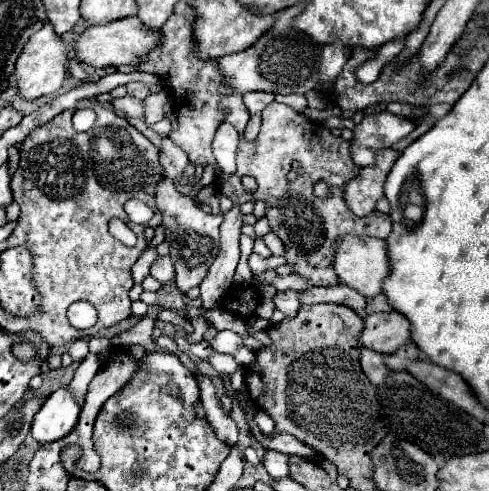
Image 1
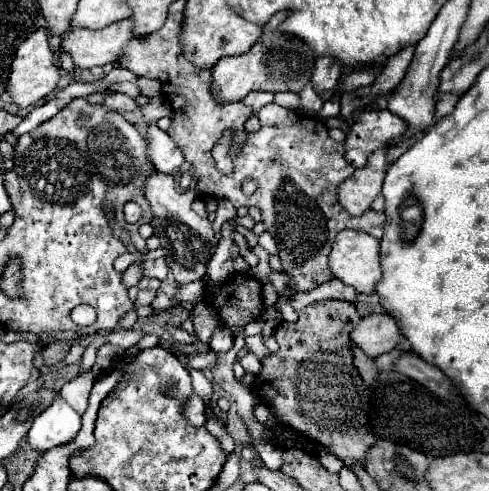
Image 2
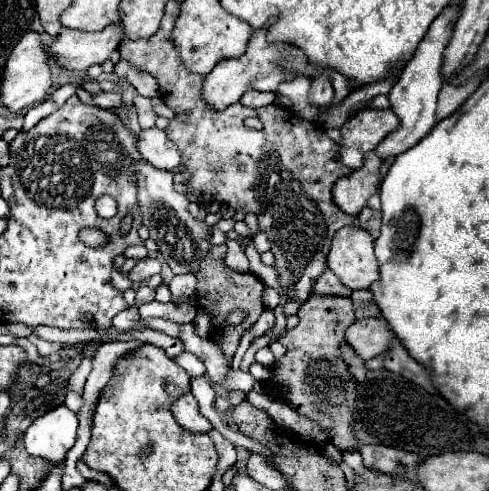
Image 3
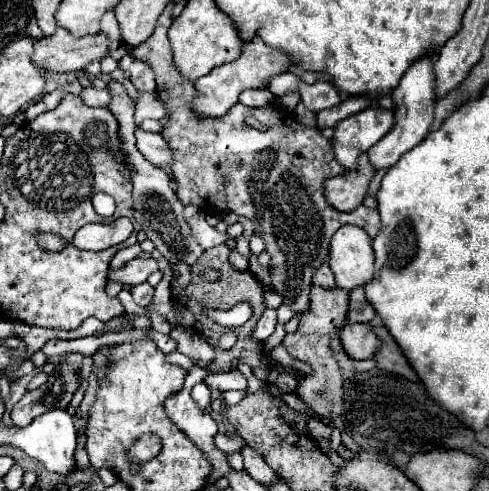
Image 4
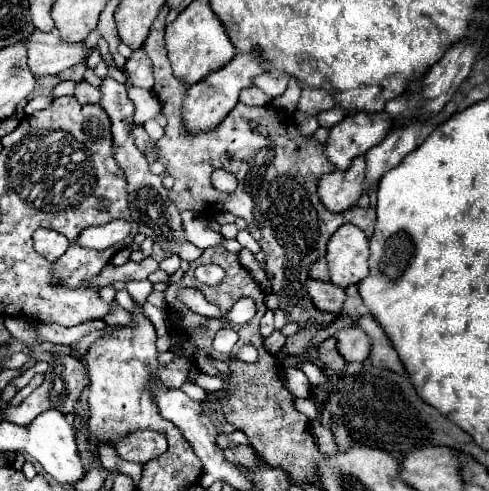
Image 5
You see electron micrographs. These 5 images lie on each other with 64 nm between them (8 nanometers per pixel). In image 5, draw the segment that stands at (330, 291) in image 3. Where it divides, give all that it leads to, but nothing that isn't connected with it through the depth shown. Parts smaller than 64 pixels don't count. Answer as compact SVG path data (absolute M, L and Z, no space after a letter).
M326 258L316 260L316 264L312 264L310 268L310 278L314 280L322 280L322 282L330 282L330 274L328 274L328 262Z

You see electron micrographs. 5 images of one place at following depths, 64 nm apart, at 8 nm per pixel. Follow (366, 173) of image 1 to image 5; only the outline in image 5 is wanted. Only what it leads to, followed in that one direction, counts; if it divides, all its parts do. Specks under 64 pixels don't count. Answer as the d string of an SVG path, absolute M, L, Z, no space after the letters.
M358 156L352 162L352 168L346 172L330 172L324 174L318 182L318 194L326 208L332 212L344 212L356 206L364 192L364 178L366 178L366 162L364 156Z

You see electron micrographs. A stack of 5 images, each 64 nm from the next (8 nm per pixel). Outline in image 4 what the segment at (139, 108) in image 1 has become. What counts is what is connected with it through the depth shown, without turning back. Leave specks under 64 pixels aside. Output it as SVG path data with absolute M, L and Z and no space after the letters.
M84 88L84 90L82 90L82 100L84 100L84 104L88 104L88 106L104 106L104 108L106 108L106 106L110 104L112 96L110 96L108 90Z

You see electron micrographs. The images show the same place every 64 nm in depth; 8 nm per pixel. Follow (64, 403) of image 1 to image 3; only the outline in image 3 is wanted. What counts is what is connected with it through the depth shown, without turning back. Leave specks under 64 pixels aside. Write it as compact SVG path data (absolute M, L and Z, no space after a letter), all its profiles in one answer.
M62 404L36 418L22 440L28 454L46 458L48 462L60 462L74 446L76 430L78 416Z

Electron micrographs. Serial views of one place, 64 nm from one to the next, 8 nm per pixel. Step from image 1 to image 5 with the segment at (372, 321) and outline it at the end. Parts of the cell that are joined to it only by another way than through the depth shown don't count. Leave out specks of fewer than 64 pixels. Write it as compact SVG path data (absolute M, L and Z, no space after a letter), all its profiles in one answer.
M358 326L338 330L338 332L336 332L336 340L338 340L338 350L340 350L340 354L342 354L348 362L364 362L364 360L370 356L372 340L370 340L368 334L364 334L364 330L360 330Z

